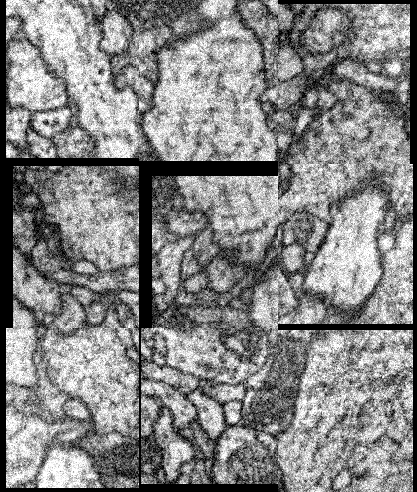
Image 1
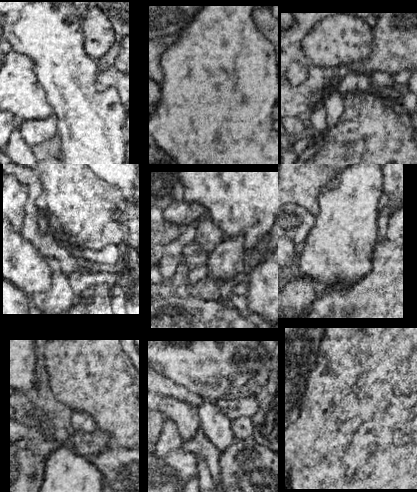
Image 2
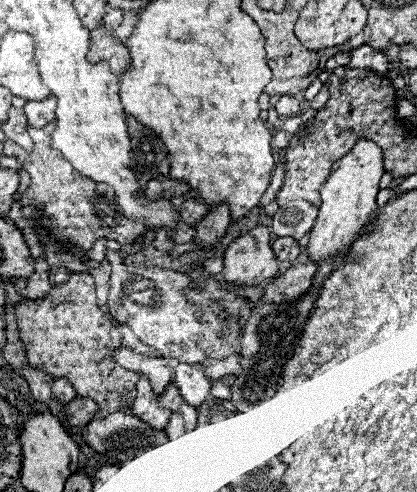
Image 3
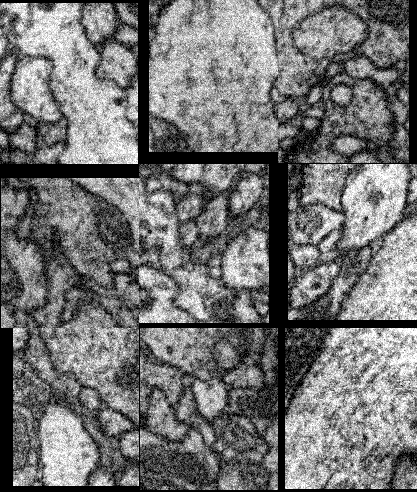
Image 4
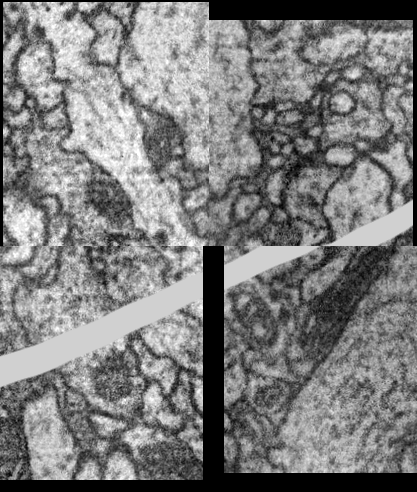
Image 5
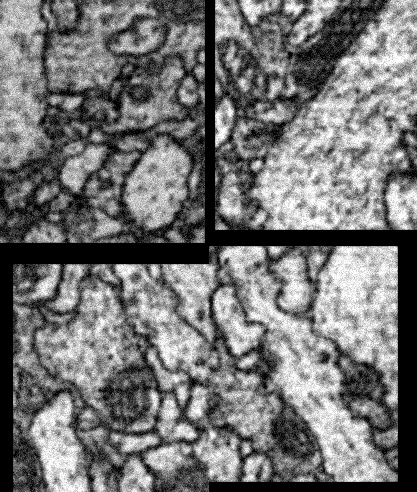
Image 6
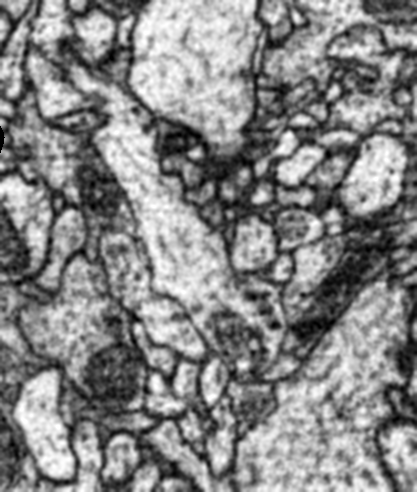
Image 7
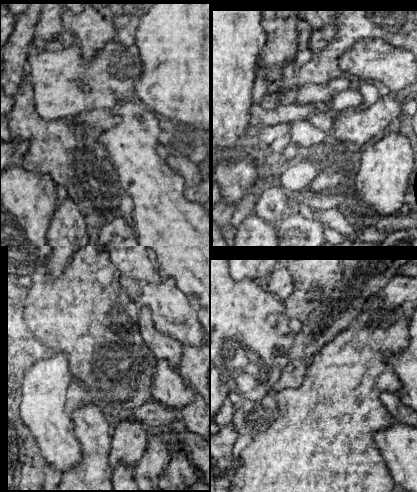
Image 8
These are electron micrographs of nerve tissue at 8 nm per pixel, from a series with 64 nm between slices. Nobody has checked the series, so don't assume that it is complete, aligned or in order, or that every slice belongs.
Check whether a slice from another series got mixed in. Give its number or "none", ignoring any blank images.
none

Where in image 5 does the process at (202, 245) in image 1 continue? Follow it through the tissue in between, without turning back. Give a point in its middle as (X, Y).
(199, 198)

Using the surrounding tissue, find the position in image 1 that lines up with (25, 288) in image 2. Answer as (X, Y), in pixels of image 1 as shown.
(35, 304)

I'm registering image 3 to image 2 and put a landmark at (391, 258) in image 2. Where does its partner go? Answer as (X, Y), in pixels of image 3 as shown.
(391, 249)

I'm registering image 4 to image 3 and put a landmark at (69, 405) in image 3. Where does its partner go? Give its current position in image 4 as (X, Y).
(93, 415)

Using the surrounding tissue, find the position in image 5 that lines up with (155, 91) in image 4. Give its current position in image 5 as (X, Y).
(141, 85)

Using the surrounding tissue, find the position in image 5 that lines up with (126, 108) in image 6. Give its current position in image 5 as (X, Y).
(330, 119)

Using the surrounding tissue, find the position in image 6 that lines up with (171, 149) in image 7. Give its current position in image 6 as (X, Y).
(360, 385)

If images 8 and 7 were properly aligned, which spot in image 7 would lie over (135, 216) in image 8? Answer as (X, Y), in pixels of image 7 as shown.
(134, 212)

